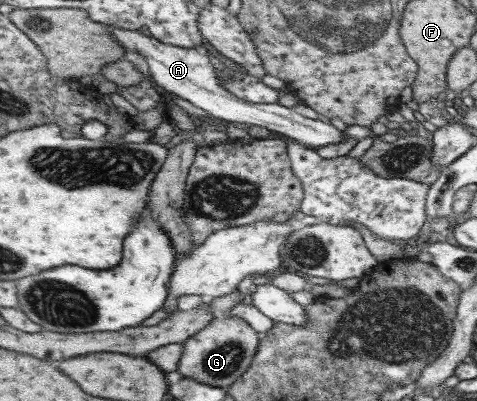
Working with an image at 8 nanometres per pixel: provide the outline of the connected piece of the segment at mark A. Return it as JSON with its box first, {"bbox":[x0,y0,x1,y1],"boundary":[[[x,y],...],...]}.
{"bbox":[109,26,365,148],"boundary":[[[109,26],[109,31],[113,37],[127,49],[127,51],[137,51],[147,57],[150,66],[151,78],[155,85],[162,92],[170,92],[181,97],[194,106],[200,107],[213,117],[217,117],[233,125],[258,125],[265,127],[271,132],[276,132],[287,140],[297,140],[307,146],[318,148],[331,143],[339,143],[348,137],[363,139],[365,134],[364,126],[349,125],[345,131],[341,132],[331,123],[324,123],[318,119],[311,119],[300,115],[296,109],[284,107],[278,103],[259,104],[245,101],[231,91],[227,91],[221,81],[213,63],[209,61],[209,56],[198,47],[182,48],[163,43],[161,40],[149,35],[145,36],[139,30],[129,30],[117,26]]]}

